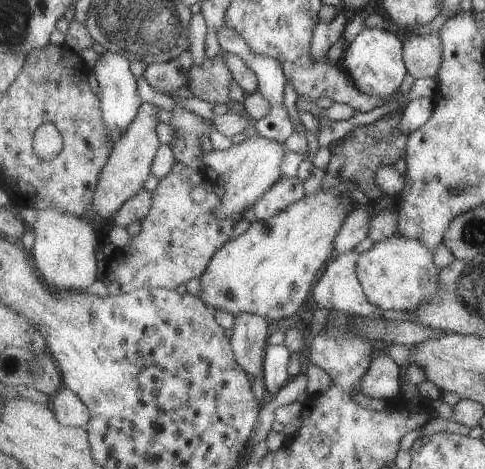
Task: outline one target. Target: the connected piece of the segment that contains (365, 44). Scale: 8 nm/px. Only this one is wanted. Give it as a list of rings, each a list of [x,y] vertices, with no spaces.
[[[365,27],[352,43],[345,46],[342,62],[360,91],[378,99],[394,96],[410,74],[404,59],[403,38],[399,33],[379,27]]]

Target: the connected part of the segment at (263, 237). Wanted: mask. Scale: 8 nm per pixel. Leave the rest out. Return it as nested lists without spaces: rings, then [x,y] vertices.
[[[320,187],[316,193],[300,198],[271,219],[256,220],[242,235],[230,240],[216,252],[208,270],[199,278],[201,298],[212,310],[223,309],[235,316],[241,313],[258,314],[267,317],[269,321],[293,316],[309,298],[309,292],[314,289],[313,282],[317,280],[317,274],[325,262],[332,260],[336,236],[356,206],[348,191]]]

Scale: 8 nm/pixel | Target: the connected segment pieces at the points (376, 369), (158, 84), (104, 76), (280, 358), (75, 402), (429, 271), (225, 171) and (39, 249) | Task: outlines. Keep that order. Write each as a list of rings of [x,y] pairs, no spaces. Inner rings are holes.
[[[381,354],[372,360],[372,365],[363,377],[363,394],[374,399],[394,400],[401,396],[401,376],[403,368],[387,354]]]
[[[187,49],[169,62],[148,65],[145,78],[149,80],[155,91],[167,94],[173,92],[175,88],[188,86],[193,65],[193,54]]]
[[[98,50],[99,60],[95,64],[94,74],[98,80],[98,95],[101,97],[104,123],[109,131],[109,138],[113,145],[117,145],[128,130],[128,126],[136,119],[142,102],[139,98],[139,84],[137,77],[130,67],[130,60],[117,53]],[[103,53],[103,54],[102,54]]]
[[[268,345],[264,358],[265,392],[272,398],[291,381],[287,366],[293,353],[284,345]]]
[[[63,386],[52,398],[52,406],[61,424],[86,429],[92,419],[88,404],[69,387]]]
[[[393,235],[372,243],[363,251],[356,272],[372,305],[382,310],[413,312],[417,307],[430,303],[432,296],[439,291],[440,270],[433,250],[421,240]]]
[[[261,134],[249,137],[239,144],[234,144],[227,150],[213,149],[204,154],[206,166],[214,169],[224,188],[221,190],[221,206],[216,210],[219,216],[230,217],[241,215],[249,206],[261,200],[262,196],[282,177],[282,164],[289,152],[286,143],[271,140]]]
[[[20,206],[17,209],[19,209],[19,217],[23,218],[28,228],[35,233],[31,256],[40,277],[50,288],[59,291],[86,291],[87,287],[98,279],[98,261],[101,257],[97,232],[88,218],[72,215],[53,207],[46,210],[33,210],[30,207]]]

